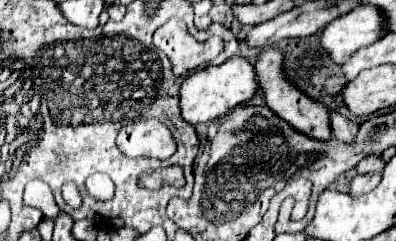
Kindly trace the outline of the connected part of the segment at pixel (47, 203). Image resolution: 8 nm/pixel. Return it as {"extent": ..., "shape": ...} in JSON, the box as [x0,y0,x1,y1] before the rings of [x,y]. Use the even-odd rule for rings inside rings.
{"extent":[24,180,60,218],"shape":[[[42,180],[28,182],[28,186],[24,190],[24,204],[40,208],[44,212],[44,216],[48,216],[48,218],[56,218],[60,208],[56,206],[54,198],[48,196],[48,190],[50,190],[50,186]]]}

